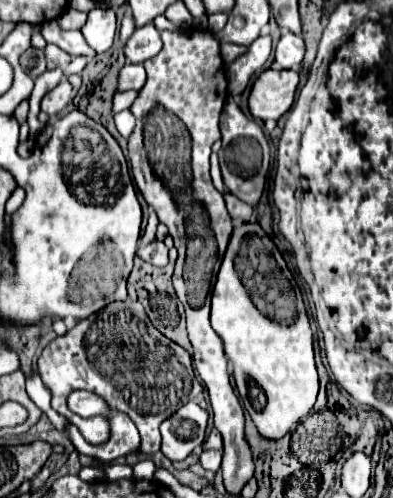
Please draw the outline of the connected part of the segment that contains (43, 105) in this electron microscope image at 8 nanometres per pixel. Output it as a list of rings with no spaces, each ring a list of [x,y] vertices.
[[[62,79],[58,83],[58,87],[54,87],[52,91],[48,91],[42,101],[40,101],[40,109],[44,113],[48,113],[50,117],[56,117],[58,113],[62,113],[68,105],[72,103],[72,85],[68,83],[68,79]]]

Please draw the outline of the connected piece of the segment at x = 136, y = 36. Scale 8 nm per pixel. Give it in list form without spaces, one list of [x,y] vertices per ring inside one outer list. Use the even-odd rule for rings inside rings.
[[[146,25],[136,29],[130,39],[124,45],[124,55],[130,63],[144,63],[146,59],[158,55],[158,51],[162,49],[162,39],[160,33],[156,31],[154,25]]]

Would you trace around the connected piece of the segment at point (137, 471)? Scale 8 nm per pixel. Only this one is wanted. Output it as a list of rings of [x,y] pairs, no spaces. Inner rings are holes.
[[[144,460],[133,466],[134,479],[152,480],[156,466],[152,460]]]

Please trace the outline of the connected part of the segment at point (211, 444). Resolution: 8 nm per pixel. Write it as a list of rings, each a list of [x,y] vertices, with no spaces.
[[[214,427],[211,433],[207,436],[205,442],[201,447],[201,451],[210,448],[223,448],[223,440],[219,431]]]

